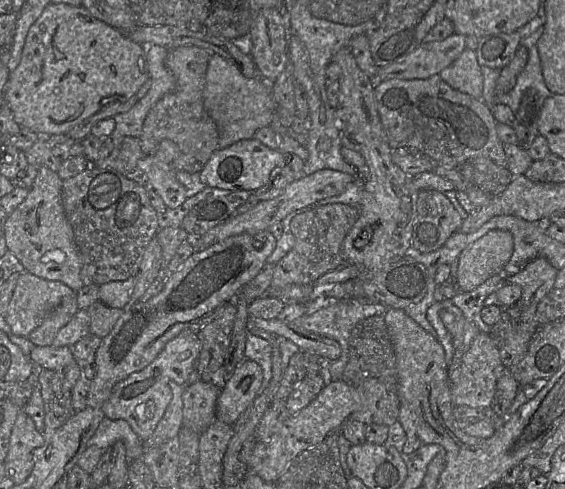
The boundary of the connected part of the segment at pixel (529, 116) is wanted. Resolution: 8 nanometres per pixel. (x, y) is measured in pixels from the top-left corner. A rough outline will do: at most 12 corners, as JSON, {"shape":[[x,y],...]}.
{"shape":[[526,91],[512,123],[528,150],[539,134],[540,97]]}

